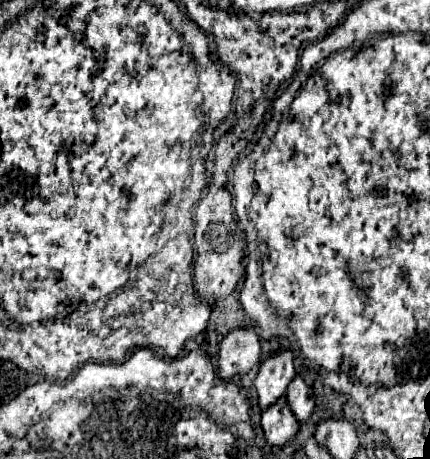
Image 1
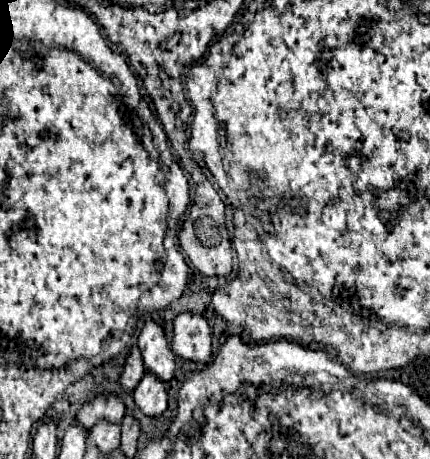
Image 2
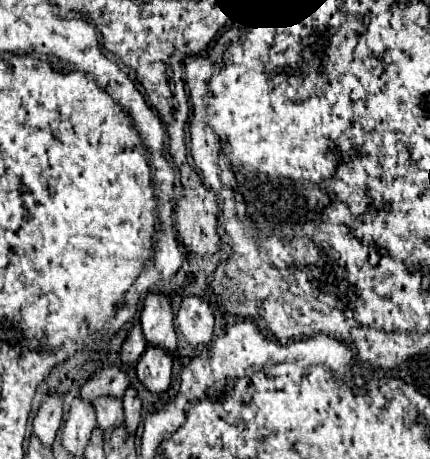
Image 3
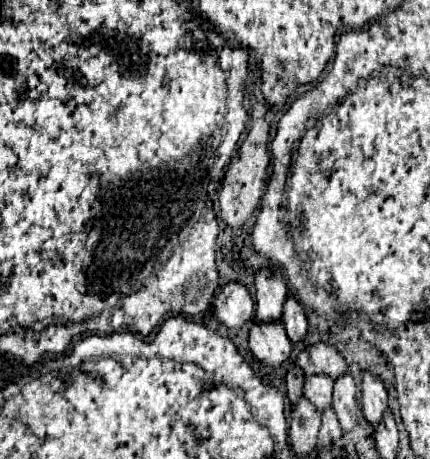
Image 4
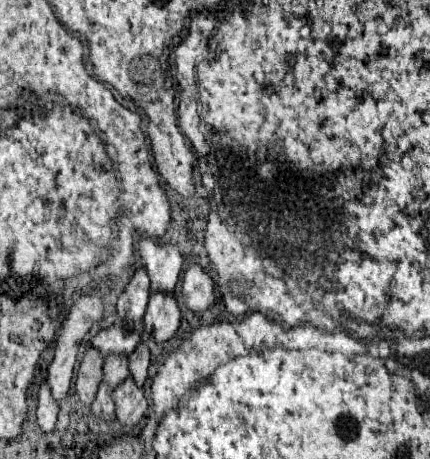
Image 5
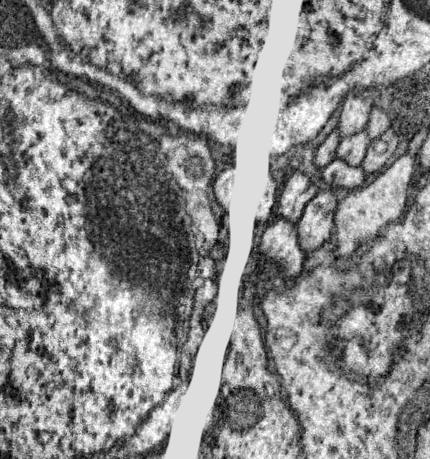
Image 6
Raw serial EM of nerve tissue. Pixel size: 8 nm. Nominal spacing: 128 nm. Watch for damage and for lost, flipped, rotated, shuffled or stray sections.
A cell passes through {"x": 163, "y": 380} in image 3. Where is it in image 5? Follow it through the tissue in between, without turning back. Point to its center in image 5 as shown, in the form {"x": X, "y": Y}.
{"x": 162, "y": 316}

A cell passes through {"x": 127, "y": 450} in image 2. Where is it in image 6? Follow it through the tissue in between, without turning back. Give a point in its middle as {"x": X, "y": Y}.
{"x": 326, "y": 151}

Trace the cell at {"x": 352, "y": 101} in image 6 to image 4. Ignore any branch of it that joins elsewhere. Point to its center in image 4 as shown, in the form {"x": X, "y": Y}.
{"x": 304, "y": 420}

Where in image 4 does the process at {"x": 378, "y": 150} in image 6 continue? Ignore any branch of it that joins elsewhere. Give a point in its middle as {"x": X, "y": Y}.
{"x": 344, "y": 397}

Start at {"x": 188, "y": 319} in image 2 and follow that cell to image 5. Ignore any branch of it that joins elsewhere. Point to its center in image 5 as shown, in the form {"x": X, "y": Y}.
{"x": 198, "y": 287}

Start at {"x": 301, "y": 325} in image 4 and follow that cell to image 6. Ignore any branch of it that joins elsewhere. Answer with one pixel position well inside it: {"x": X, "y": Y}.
{"x": 313, "y": 228}

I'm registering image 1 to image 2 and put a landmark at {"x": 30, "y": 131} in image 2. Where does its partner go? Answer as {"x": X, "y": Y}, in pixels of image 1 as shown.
{"x": 399, "y": 131}

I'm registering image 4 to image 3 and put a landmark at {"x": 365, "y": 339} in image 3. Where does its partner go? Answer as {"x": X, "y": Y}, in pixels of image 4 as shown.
{"x": 64, "y": 339}

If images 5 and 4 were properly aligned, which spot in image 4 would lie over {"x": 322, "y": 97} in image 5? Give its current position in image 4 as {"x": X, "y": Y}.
{"x": 107, "y": 97}

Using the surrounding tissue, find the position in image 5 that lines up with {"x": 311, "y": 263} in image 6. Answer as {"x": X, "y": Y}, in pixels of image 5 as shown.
{"x": 125, "y": 226}

